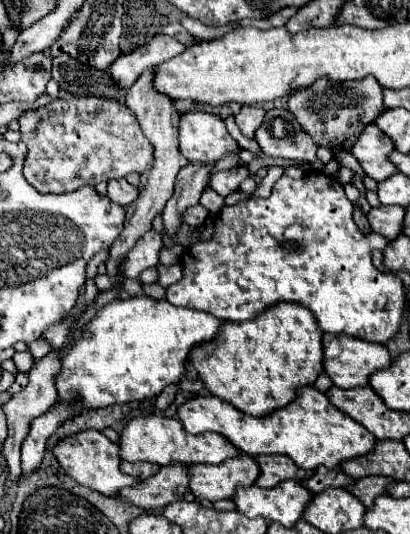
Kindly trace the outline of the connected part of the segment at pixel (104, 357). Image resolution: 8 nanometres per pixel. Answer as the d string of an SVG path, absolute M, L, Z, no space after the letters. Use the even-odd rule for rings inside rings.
M149 296L115 300L103 306L83 330L83 338L75 342L71 350L65 350L63 368L57 378L59 402L45 416L31 422L31 432L21 446L23 474L27 476L41 466L47 438L69 416L115 402L125 404L153 398L167 386L179 386L187 376L189 352L199 344L213 342L223 324L225 320L215 318L205 310L173 306L167 300L155 300ZM75 392L81 394L81 400L77 406L69 406Z

